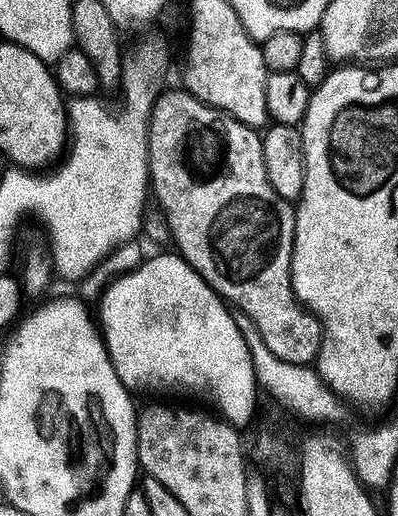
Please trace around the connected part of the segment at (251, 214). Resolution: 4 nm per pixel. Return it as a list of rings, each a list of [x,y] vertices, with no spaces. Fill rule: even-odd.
[[[186,90],[166,92],[164,91],[158,97],[155,109],[152,112],[151,137],[149,138],[149,146],[151,147],[150,177],[154,199],[157,198],[167,216],[165,224],[170,235],[171,232],[173,234],[173,238],[178,246],[176,246],[176,249],[182,258],[202,276],[213,291],[219,293],[224,301],[230,302],[230,305],[234,309],[243,311],[253,320],[254,325],[260,330],[266,345],[269,346],[269,349],[277,358],[281,358],[281,361],[294,366],[309,367],[314,365],[321,354],[323,327],[318,318],[312,312],[307,311],[303,307],[302,302],[295,297],[291,267],[293,266],[293,250],[295,249],[296,209],[293,207],[292,201],[281,198],[281,194],[277,194],[277,190],[273,190],[273,186],[269,186],[269,174],[265,171],[264,139],[262,135],[256,129],[245,127],[243,123],[237,119],[233,119],[227,112],[219,111],[216,108],[208,106],[205,102],[201,102]],[[207,156],[231,156],[231,172],[233,174],[231,176],[207,176]]]

